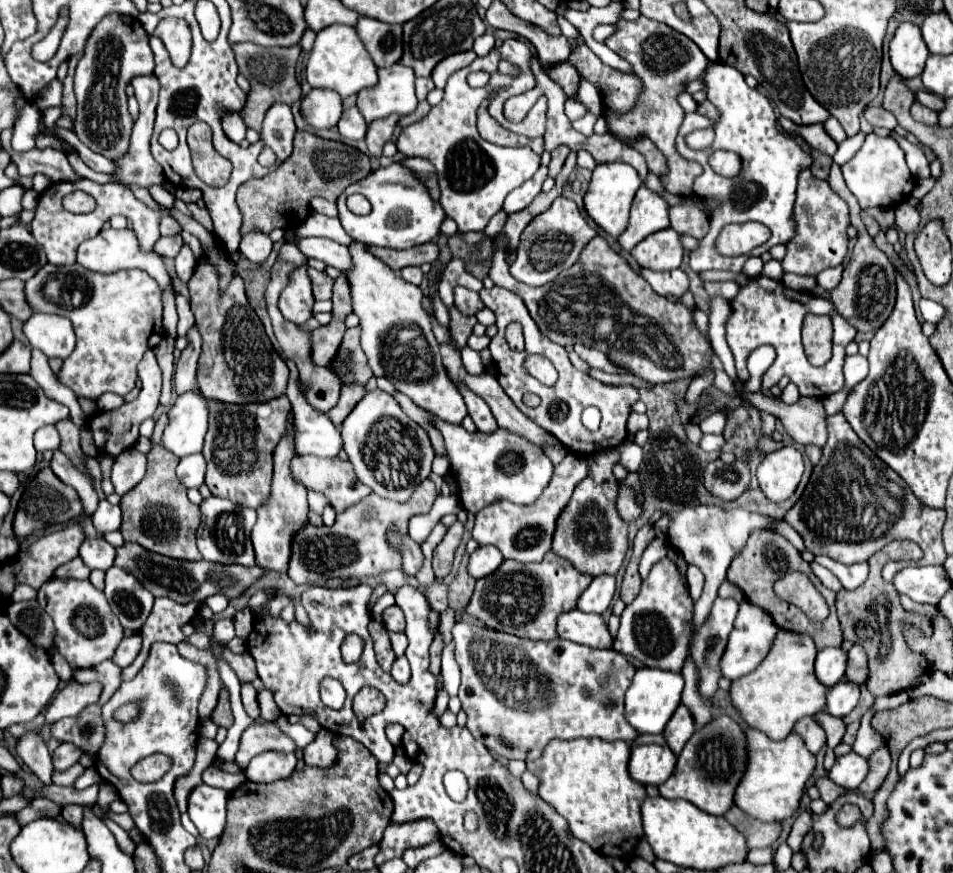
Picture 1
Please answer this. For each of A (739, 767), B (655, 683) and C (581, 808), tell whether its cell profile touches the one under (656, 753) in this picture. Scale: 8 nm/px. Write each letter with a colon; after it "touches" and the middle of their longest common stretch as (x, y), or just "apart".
A: touches (671, 774)
B: touches (650, 733)
C: touches (628, 767)

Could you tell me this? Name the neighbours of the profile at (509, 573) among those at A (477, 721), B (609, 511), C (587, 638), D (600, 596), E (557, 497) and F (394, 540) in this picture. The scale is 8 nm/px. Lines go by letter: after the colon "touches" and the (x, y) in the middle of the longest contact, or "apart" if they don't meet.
A: touches (520, 636)
B: touches (571, 563)
C: touches (557, 618)
D: touches (582, 591)
E: touches (527, 562)
F: apart

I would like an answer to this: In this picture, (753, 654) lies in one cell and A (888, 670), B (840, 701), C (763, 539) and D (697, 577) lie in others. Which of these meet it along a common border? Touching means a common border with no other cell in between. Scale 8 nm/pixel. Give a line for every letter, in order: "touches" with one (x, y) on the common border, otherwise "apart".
A: apart
B: apart
C: touches (766, 611)
D: apart

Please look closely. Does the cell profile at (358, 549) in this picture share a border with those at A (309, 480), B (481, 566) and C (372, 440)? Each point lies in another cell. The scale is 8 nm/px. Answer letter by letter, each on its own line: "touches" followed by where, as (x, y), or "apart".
A: touches (354, 503)
B: apart
C: touches (394, 499)

